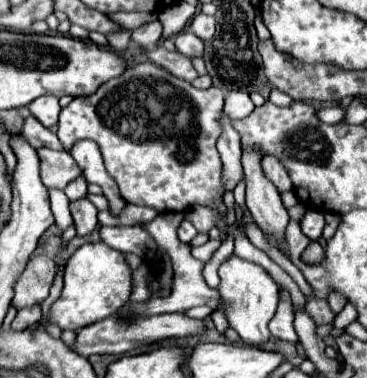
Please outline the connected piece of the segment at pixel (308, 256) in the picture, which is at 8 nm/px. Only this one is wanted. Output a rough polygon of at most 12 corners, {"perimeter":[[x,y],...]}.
{"perimeter":[[313,241],[303,252],[307,264],[319,263],[324,259],[324,249]]}

